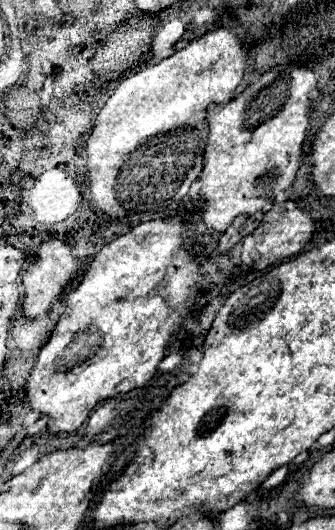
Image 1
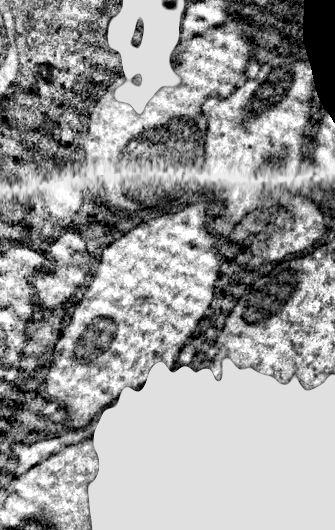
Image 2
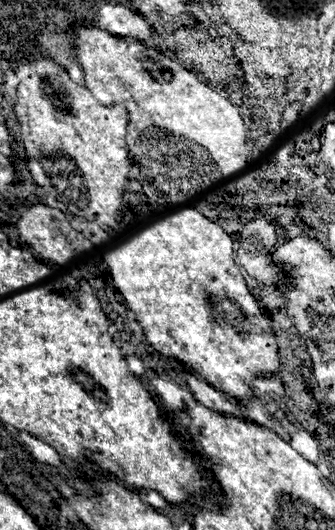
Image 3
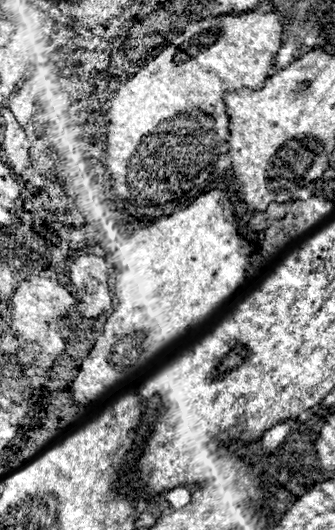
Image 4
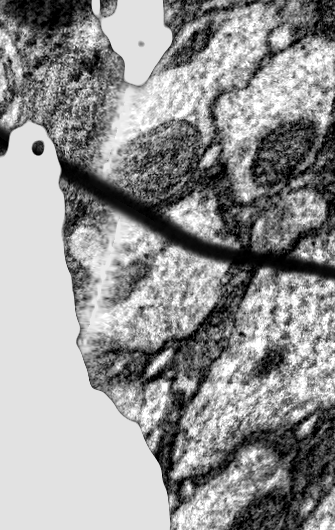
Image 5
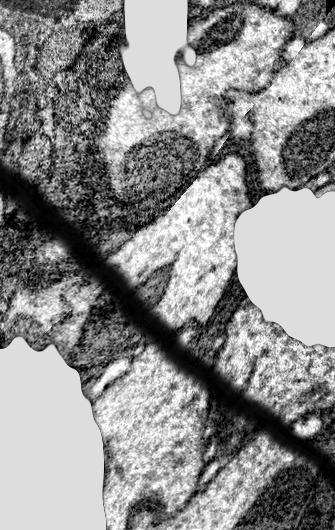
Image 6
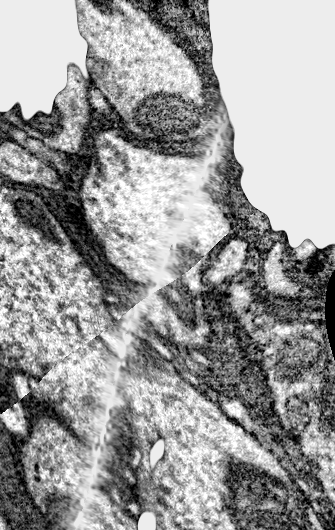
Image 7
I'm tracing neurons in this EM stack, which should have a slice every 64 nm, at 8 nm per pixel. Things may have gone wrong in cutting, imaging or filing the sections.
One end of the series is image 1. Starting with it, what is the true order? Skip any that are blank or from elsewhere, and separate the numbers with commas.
1, 2, 3, 4, 5, 6, 7

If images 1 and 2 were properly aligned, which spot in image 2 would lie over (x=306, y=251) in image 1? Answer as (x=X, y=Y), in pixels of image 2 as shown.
(x=313, y=251)

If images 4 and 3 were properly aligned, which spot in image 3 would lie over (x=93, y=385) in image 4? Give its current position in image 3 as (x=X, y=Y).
(x=250, y=340)

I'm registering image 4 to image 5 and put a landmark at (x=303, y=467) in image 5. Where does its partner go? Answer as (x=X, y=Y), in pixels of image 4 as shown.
(x=279, y=469)

